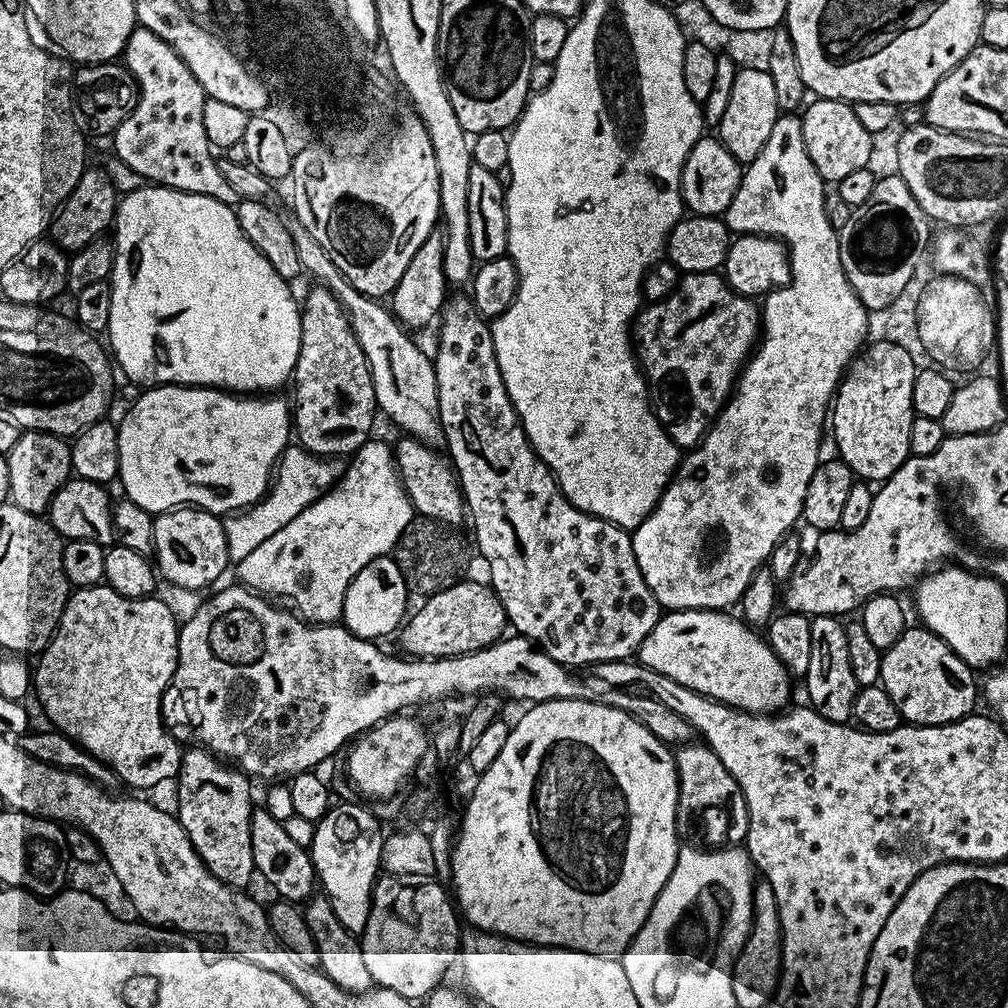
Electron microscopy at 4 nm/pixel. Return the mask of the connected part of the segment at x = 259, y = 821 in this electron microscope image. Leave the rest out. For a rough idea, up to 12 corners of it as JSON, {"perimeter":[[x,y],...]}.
{"perimeter":[[252,810],[256,872],[281,901],[317,891],[312,853],[268,813]]}

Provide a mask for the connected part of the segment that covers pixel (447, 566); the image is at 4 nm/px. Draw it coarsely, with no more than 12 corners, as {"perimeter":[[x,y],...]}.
{"perimeter":[[415,517],[393,548],[411,595],[465,577],[470,544]]}

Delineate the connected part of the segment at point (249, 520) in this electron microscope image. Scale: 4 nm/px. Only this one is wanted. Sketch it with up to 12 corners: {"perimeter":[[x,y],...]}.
{"perimeter":[[289,443],[264,497],[224,520],[246,558],[344,476],[343,459]]}

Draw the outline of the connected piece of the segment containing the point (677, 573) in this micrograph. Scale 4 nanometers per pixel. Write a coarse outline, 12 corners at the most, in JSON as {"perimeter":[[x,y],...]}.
{"perimeter":[[801,117],[722,216],[792,281],[631,533],[664,610],[731,609],[797,527],[868,334]]}

